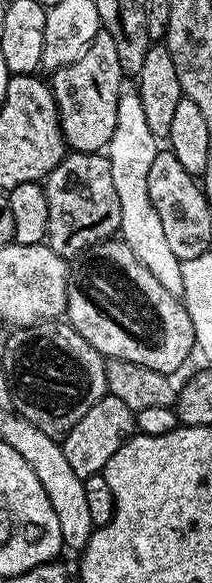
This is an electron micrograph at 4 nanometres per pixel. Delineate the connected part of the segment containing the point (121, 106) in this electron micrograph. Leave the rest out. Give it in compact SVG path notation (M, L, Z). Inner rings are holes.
M124 86L117 102L116 129L106 149L106 155L112 168L112 182L116 196L120 201L121 239L128 244L136 258L148 269L152 276L173 295L179 298L183 294L182 263L169 247L164 227L148 193L148 175L152 163L160 149L159 139L149 131L145 119L143 104L135 87Z

